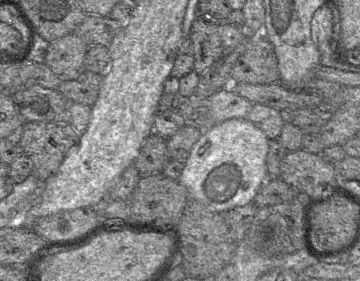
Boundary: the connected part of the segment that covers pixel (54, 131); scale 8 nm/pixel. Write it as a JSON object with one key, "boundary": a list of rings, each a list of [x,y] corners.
{"boundary":[[[26,122],[18,145],[31,160],[33,174],[44,182],[58,170],[80,134],[71,124]]]}

